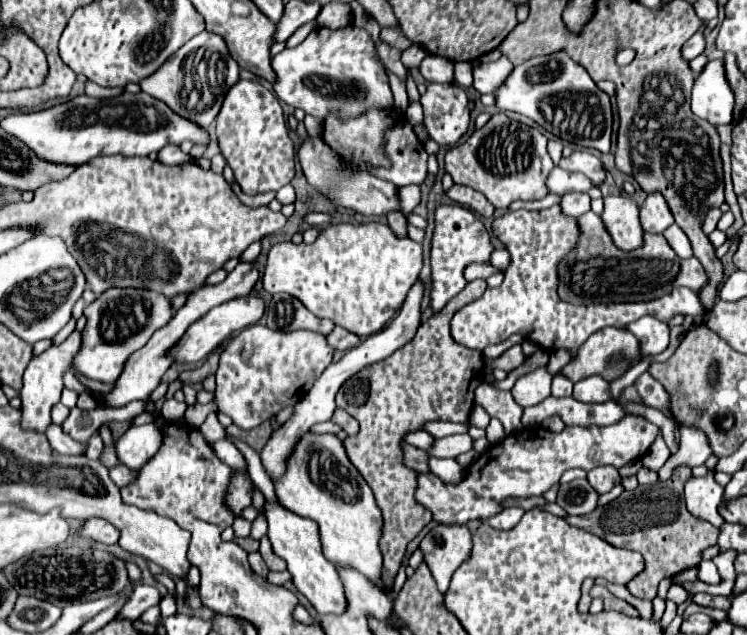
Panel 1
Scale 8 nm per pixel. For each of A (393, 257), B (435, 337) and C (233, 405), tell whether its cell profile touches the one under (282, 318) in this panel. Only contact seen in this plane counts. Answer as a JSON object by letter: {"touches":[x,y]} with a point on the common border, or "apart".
{"A":{"touches":[305,306]},"B":"apart","C":{"touches":[294,330]}}

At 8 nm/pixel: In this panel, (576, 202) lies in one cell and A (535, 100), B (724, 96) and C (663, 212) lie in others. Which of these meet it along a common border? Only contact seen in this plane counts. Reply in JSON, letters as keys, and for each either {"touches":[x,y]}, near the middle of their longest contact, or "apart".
{"A":"apart","B":"apart","C":"apart"}

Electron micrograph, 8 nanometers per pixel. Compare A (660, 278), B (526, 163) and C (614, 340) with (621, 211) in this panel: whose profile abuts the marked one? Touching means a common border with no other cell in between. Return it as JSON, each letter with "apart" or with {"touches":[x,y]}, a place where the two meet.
{"A":{"touches":[613,241]},"B":"apart","C":"apart"}

